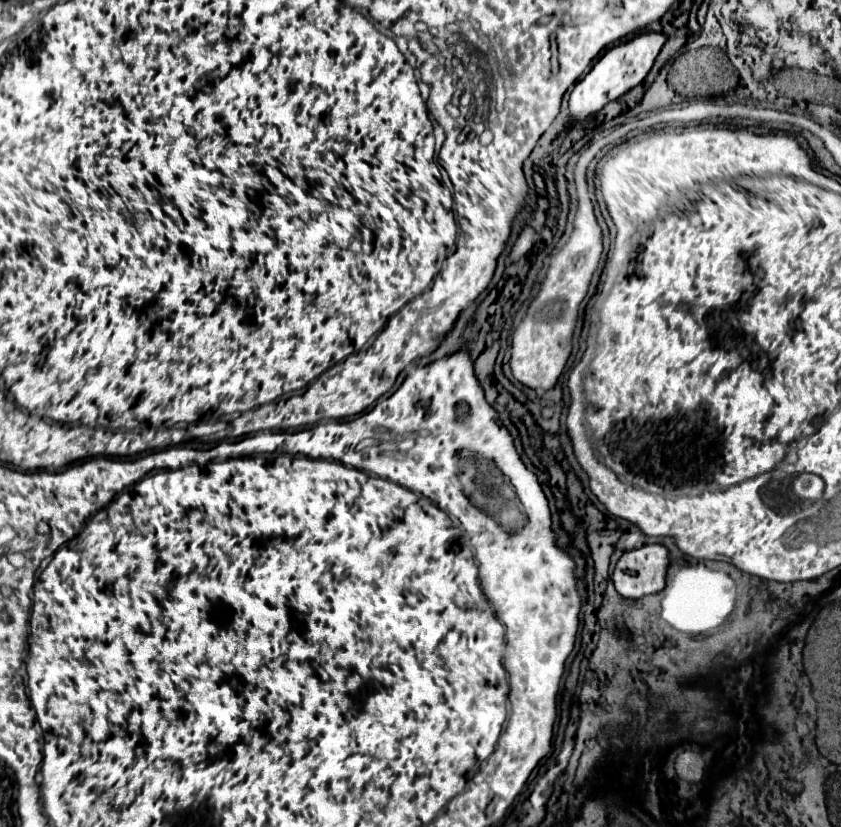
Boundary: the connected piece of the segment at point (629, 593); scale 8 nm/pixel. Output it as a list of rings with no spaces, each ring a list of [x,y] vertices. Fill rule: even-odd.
[[[648,544],[626,552],[612,574],[612,582],[620,596],[638,600],[666,586],[666,572],[670,566],[670,550],[664,544]]]

